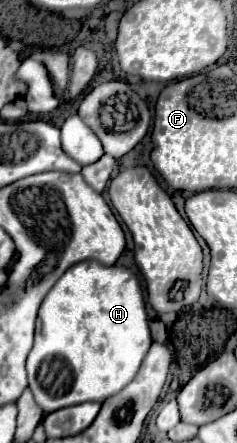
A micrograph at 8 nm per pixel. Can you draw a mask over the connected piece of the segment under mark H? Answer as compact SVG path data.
M94 260L78 262L46 294L36 322L34 348L28 354L26 370L30 390L44 414L82 402L104 402L118 394L136 376L148 348L152 344L149 321L146 320L144 298L136 274L120 266L102 266Z

